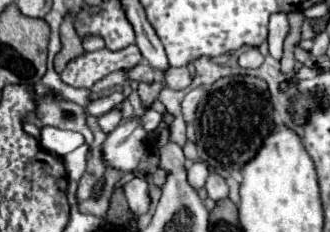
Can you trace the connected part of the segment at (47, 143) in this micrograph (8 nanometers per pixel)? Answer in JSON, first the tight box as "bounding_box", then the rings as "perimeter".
{"bounding_box":[39,125,83,157],"perimeter":[[[45,125],[45,127],[39,129],[39,141],[41,141],[43,149],[63,157],[63,155],[71,153],[73,149],[77,149],[83,143],[83,135]]]}

